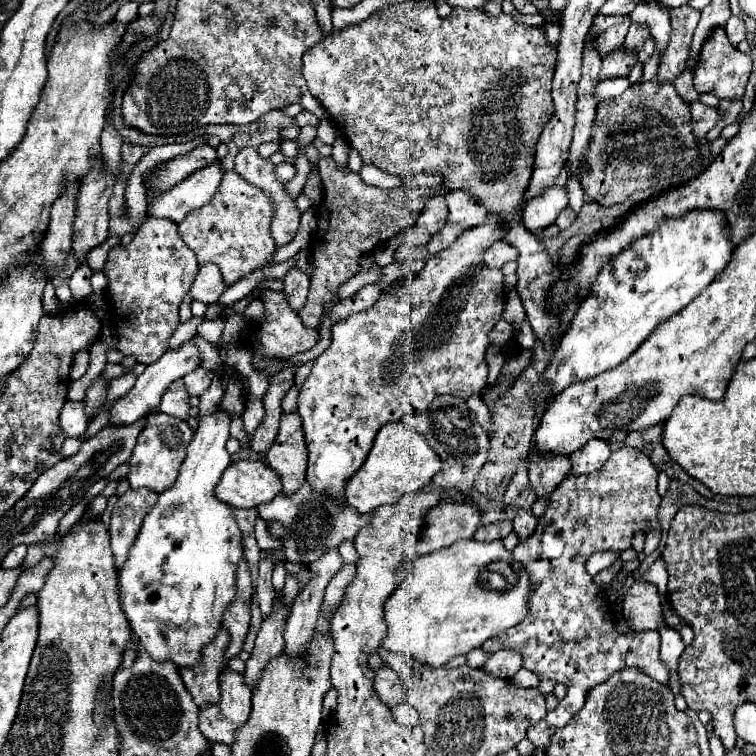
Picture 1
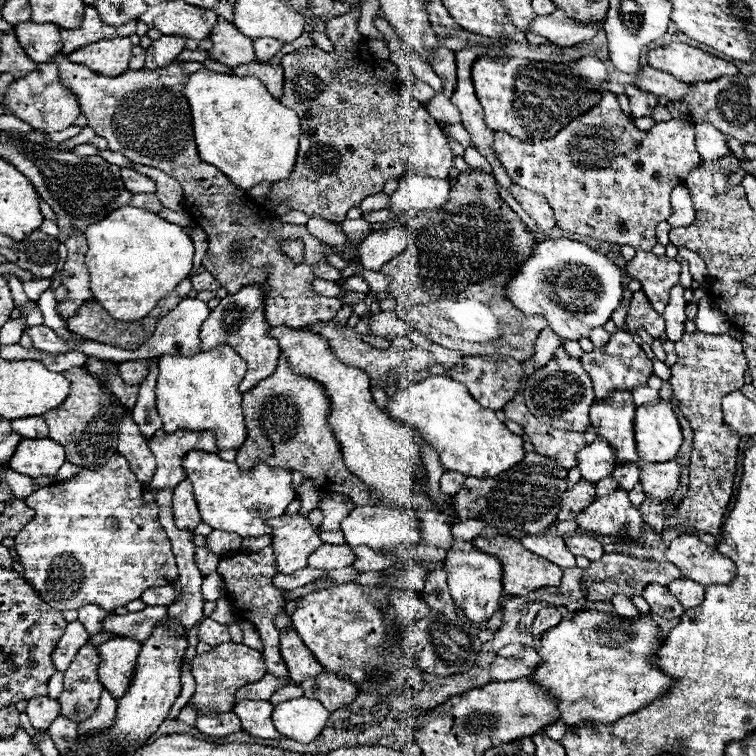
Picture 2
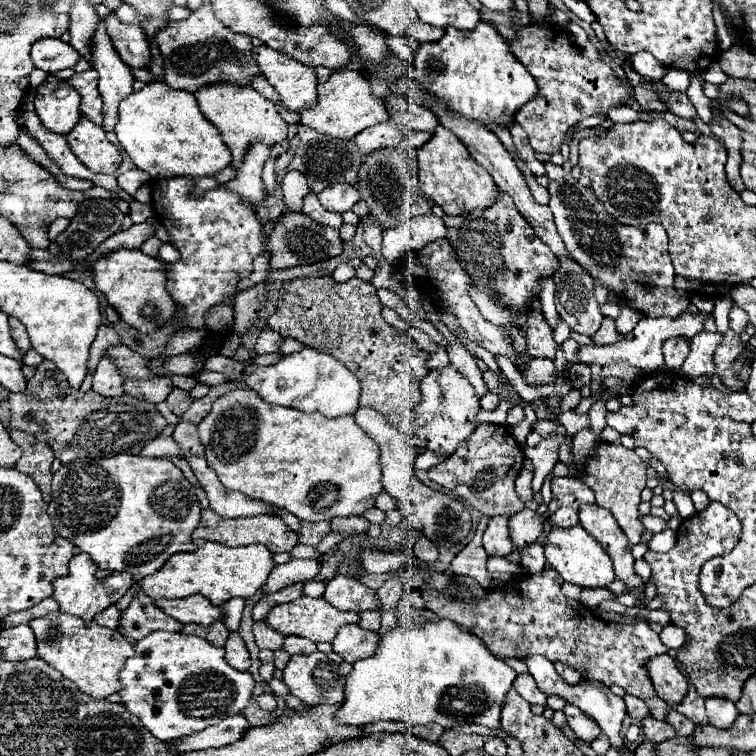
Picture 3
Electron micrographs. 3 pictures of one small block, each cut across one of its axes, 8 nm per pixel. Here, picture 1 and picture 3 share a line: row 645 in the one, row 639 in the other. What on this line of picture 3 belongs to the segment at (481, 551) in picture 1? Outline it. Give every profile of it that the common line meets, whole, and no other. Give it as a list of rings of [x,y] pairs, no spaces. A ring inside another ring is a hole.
[[[446,618],[434,622],[426,620],[424,624],[412,622],[406,628],[390,628],[388,632],[384,632],[376,654],[356,660],[352,666],[354,670],[346,680],[346,700],[342,710],[338,712],[338,722],[350,726],[366,726],[368,722],[388,718],[394,722],[436,722],[444,728],[480,724],[488,726],[490,730],[498,730],[506,692],[512,688],[512,682],[518,676],[508,664],[496,660],[476,634],[460,628],[456,622]]]

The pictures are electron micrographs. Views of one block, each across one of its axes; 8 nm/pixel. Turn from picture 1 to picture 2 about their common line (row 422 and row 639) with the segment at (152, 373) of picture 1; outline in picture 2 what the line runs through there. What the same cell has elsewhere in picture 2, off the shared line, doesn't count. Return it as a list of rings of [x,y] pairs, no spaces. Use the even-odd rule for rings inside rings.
[[[110,638],[98,646],[98,680],[116,700],[130,688],[140,646],[140,642],[130,638]]]

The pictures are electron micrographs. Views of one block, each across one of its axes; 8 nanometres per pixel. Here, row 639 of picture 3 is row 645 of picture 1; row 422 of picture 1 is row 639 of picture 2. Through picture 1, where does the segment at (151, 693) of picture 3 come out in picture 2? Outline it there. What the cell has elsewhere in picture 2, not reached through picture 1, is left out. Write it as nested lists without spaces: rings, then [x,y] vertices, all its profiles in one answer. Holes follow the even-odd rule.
[[[206,618],[206,620],[198,626],[198,638],[200,638],[200,642],[210,644],[210,646],[226,644],[226,642],[230,642],[230,636],[228,636],[228,626],[218,624],[218,622],[214,622],[214,620]]]

